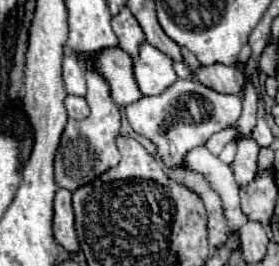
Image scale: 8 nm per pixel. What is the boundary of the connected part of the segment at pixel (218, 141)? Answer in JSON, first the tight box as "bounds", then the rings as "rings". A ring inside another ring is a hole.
{"bounds":[206,128,240,154],"rings":[[[228,128],[228,130],[222,130],[222,132],[218,132],[218,134],[214,134],[208,142],[206,142],[206,148],[212,152],[212,154],[220,154],[220,150],[228,144],[228,142],[234,142],[234,140],[238,140],[238,136],[240,136],[240,132],[236,130],[236,128]]]}

